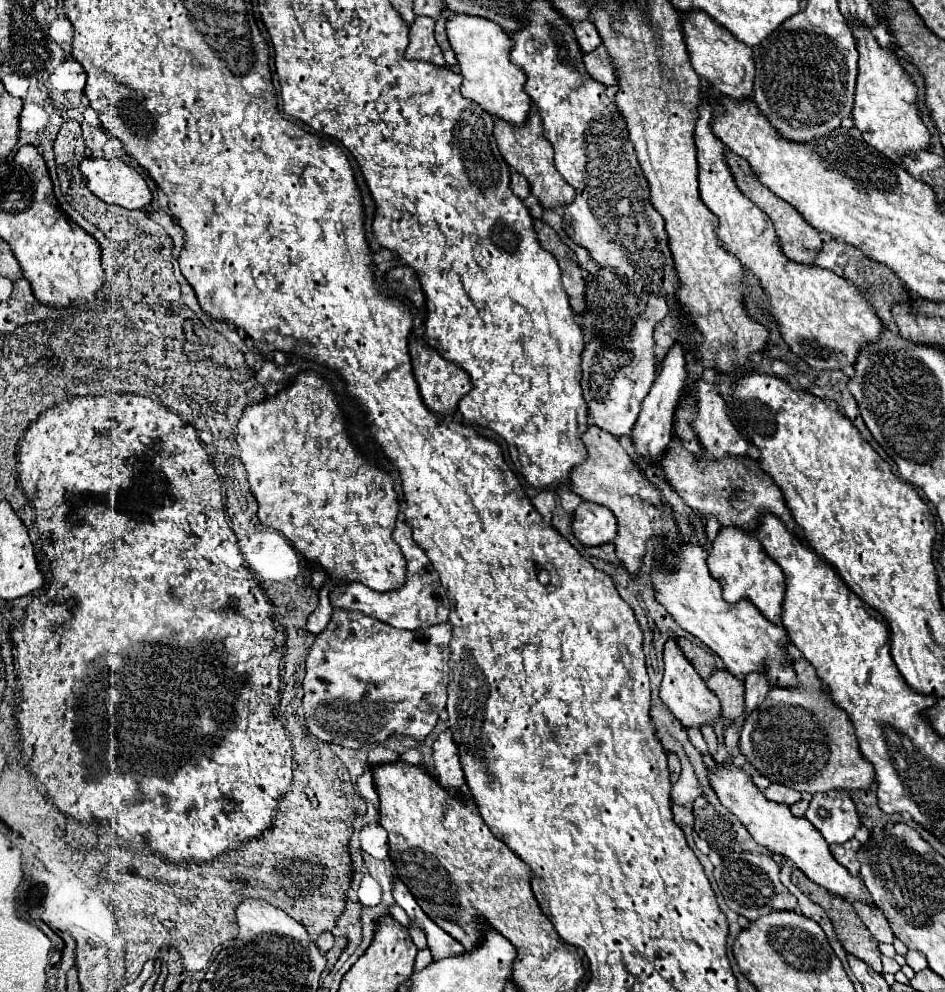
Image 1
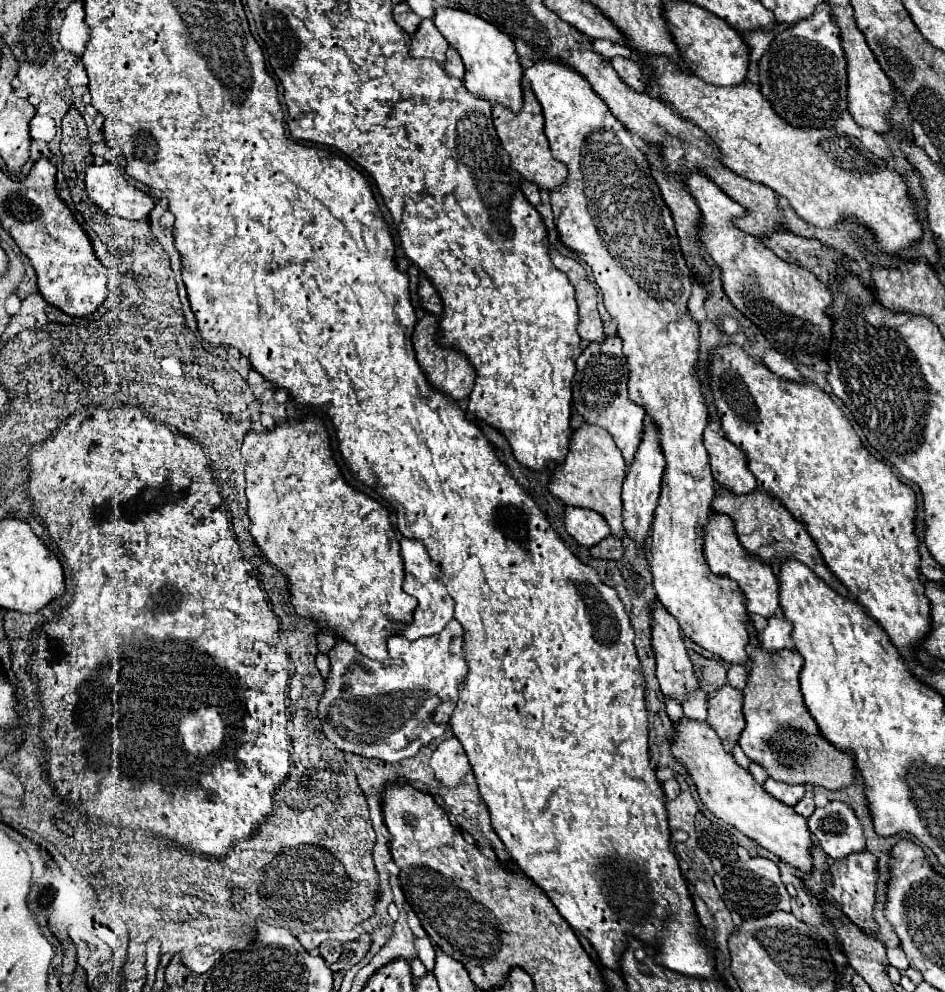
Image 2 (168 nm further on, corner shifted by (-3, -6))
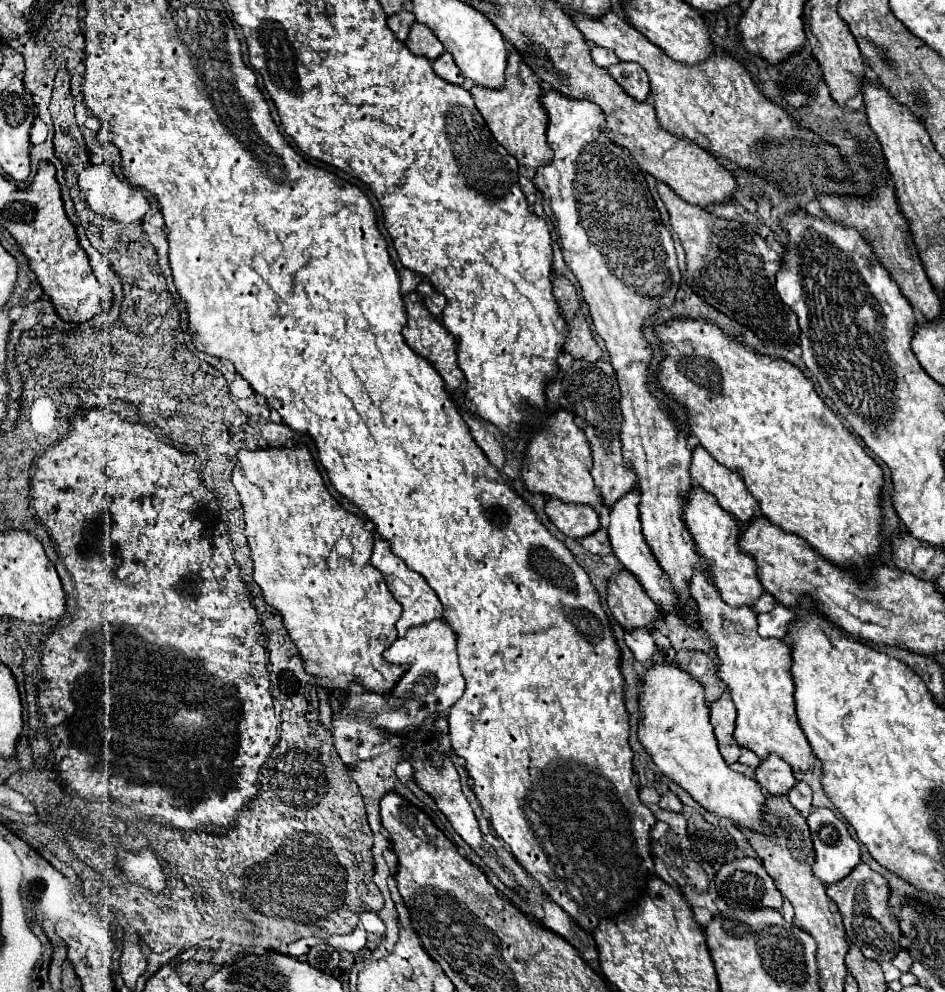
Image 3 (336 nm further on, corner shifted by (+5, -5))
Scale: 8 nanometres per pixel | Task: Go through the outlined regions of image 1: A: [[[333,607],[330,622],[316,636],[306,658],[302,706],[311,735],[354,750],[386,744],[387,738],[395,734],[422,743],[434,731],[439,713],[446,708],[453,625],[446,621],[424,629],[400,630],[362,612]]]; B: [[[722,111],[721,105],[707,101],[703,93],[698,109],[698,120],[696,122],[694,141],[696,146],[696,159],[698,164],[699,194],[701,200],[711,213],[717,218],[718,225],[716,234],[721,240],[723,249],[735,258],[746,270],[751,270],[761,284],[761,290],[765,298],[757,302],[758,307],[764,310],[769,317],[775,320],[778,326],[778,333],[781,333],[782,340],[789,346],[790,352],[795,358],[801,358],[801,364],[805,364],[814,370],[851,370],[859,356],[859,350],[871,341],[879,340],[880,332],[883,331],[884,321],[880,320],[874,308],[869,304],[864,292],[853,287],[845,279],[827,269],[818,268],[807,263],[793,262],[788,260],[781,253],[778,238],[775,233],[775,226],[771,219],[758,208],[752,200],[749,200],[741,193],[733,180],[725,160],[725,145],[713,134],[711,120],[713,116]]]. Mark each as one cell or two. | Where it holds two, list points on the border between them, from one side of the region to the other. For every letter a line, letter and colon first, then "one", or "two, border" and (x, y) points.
A: one
B: one

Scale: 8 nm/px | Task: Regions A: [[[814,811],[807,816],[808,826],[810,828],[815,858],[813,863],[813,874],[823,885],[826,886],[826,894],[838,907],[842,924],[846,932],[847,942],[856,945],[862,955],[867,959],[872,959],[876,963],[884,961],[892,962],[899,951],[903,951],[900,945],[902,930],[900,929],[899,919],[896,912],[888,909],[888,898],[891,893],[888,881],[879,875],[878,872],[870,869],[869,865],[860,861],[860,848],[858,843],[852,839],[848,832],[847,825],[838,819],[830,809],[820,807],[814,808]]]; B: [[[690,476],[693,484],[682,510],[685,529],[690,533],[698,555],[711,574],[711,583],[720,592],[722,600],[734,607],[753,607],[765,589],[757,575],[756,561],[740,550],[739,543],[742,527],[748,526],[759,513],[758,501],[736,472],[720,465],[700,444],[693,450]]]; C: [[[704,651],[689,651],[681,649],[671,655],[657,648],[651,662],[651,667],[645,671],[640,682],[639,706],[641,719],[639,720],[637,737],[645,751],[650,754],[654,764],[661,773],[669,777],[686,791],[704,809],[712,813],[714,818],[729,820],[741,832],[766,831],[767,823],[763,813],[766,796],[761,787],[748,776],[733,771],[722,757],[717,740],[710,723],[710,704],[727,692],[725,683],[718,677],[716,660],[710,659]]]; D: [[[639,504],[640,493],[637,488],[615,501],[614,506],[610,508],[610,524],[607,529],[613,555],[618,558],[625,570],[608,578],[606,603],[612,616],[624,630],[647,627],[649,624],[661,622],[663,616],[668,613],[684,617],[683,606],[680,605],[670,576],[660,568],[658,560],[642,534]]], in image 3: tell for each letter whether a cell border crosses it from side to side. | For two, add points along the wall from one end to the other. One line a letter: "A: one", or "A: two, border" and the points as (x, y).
A: two, border (861, 862), (841, 879), (826, 888)
B: two, border (692, 484), (699, 485), (707, 490), (716, 502), (727, 510), (742, 526)
C: two, border (671, 659), (700, 685), (703, 689), (705, 700), (709, 704)
D: two, border (625, 570), (638, 581), (662, 616)

